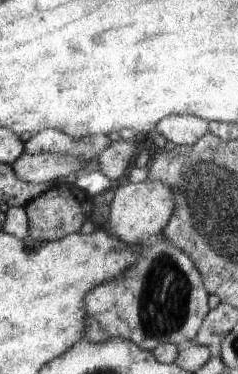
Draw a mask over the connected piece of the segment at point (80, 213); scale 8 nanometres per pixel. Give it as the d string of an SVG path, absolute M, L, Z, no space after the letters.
M56 183L24 206L29 222L29 237L39 242L61 240L71 233L79 233L82 224L92 216L92 197L81 192L74 183Z

